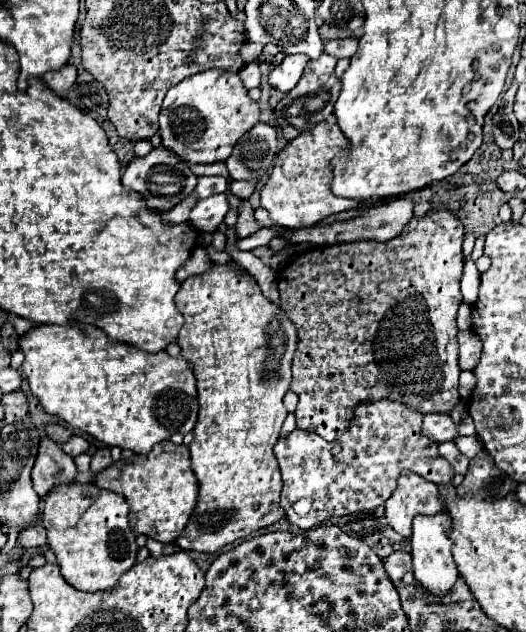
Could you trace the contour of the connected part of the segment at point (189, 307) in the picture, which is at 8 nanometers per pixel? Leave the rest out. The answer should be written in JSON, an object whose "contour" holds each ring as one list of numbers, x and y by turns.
{"contour":[[214,266,210,272,204,272,200,276,192,276,186,278,176,294,176,306,184,316,184,324,182,330,178,334,178,344,182,348,182,358,190,362,192,372,196,376,196,386,198,386,198,402,200,402,200,412,198,412,198,422,192,430,194,440,188,446,190,448,190,460,192,460,192,470,198,478,198,486,200,486,200,498,196,504,196,510,192,514,192,518,188,520,188,526,184,528,184,532,180,534,180,538,176,540,176,544,182,550,196,550,196,552,218,552,222,546,232,544,236,540,242,540,246,536,250,536,252,532,266,528,268,524,274,524,278,520,284,518,284,510,280,508,278,500,280,500,280,490,282,490,282,478,280,478,280,470,278,470,278,462,274,458,274,444,278,442,280,436,280,428,282,422,286,420,286,408,284,408,284,394,290,388,290,366,292,366,292,356,296,350,296,328,292,326,292,322,288,322,286,314,282,308,274,306,270,300,266,300,258,288,258,284,242,274,238,274,232,266]]}

